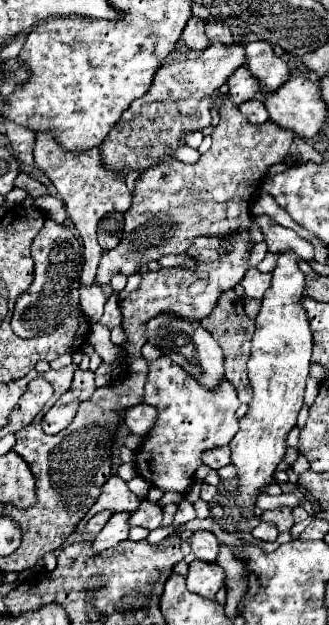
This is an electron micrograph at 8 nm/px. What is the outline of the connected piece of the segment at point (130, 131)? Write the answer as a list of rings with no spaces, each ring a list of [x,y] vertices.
[[[235,41],[231,49],[223,43],[215,43],[209,49],[201,51],[197,59],[175,59],[163,63],[157,69],[147,95],[133,101],[133,105],[123,113],[121,121],[101,143],[105,167],[115,171],[145,171],[151,165],[157,165],[171,157],[173,149],[185,145],[181,139],[183,135],[201,131],[203,127],[211,125],[211,95],[241,65],[245,65],[245,45],[239,41]]]

